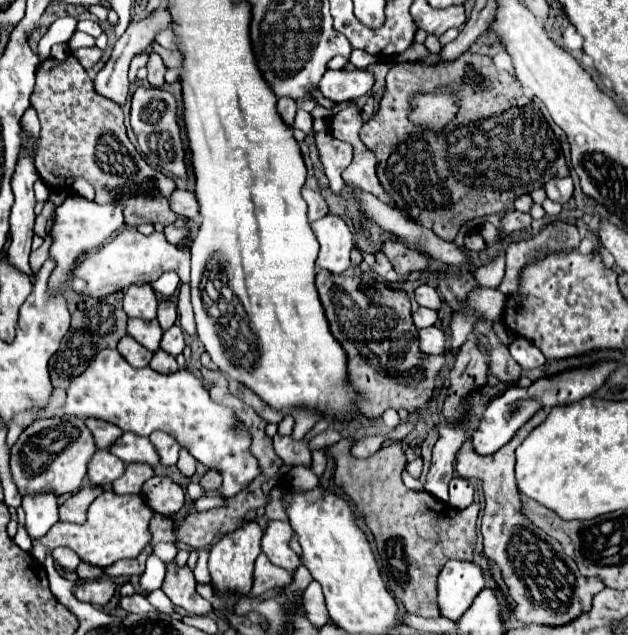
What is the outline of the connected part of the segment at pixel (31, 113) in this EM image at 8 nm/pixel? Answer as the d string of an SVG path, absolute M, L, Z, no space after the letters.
M29 106L23 114L23 124L25 124L25 130L33 132L35 136L39 136L39 118L37 118L37 110L33 106Z

